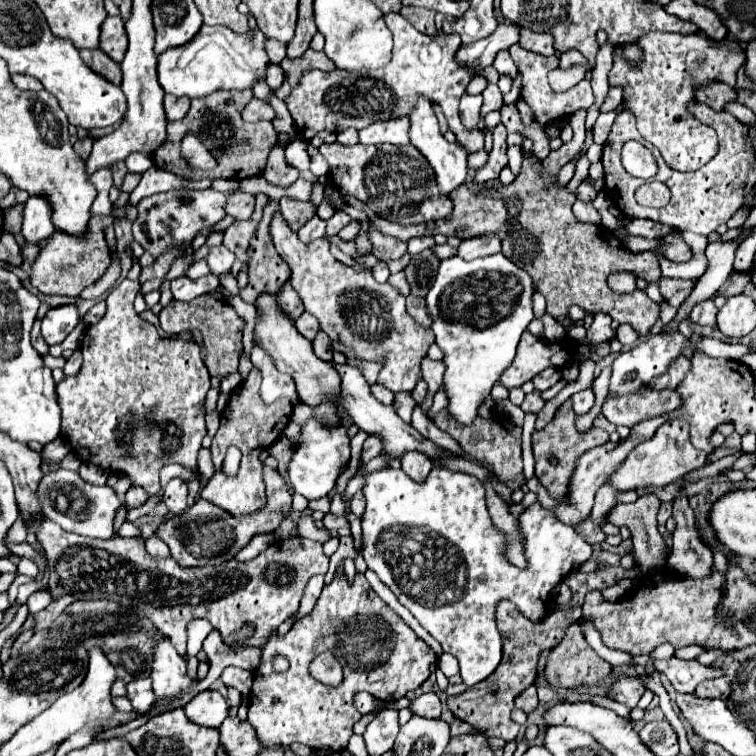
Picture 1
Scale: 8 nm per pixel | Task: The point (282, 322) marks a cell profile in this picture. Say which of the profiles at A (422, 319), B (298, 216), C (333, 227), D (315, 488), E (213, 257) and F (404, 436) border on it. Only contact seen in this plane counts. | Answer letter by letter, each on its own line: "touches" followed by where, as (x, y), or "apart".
A: apart
B: apart
C: apart
D: touches (322, 400)
E: apart
F: touches (338, 379)

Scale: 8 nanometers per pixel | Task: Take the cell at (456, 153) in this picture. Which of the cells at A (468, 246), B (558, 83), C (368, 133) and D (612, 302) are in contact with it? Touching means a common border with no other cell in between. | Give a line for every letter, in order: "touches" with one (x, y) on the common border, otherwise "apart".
A: apart
B: apart
C: touches (408, 129)
D: touches (456, 188)

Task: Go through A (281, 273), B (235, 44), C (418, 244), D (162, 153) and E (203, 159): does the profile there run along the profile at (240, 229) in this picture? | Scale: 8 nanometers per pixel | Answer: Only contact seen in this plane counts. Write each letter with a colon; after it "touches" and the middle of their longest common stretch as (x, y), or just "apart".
A: touches (248, 243)
B: apart
C: apart
D: apart
E: apart

